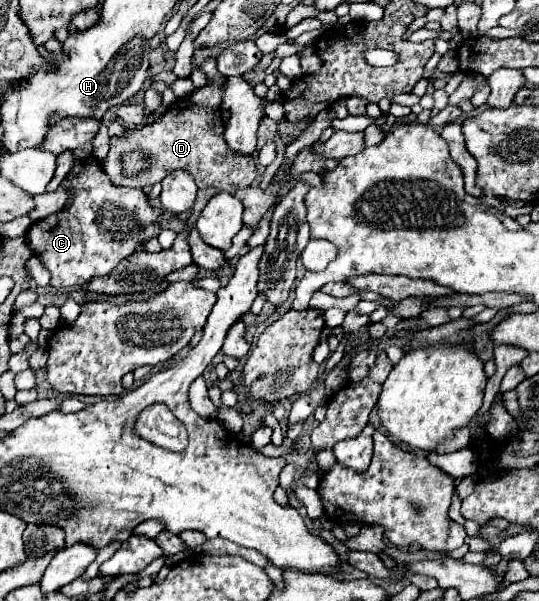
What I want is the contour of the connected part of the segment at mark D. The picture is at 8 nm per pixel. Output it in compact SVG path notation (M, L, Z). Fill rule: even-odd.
M207 59L201 67L207 77L209 83L197 91L193 91L187 97L179 97L171 103L169 111L155 123L145 125L143 129L127 129L125 137L113 137L111 139L111 153L107 159L103 159L103 169L105 173L111 177L111 181L115 185L125 185L125 187L151 187L153 183L165 179L173 169L185 169L193 175L193 179L197 181L199 193L197 193L197 201L193 205L193 217L187 221L187 225L195 225L201 209L207 205L207 201L217 195L219 191L227 191L231 195L235 195L237 189L245 189L253 183L253 179L257 177L257 167L253 157L239 157L239 153L231 153L231 149L227 149L227 143L223 139L223 119L221 119L221 93L223 87L221 83L225 81L223 75L219 75L215 59ZM139 149L141 153L145 153L147 157L153 157L155 165L151 165L151 169L147 173L143 173L143 177L137 177L135 181L127 181L121 175L119 169L119 161L121 155L127 151Z

